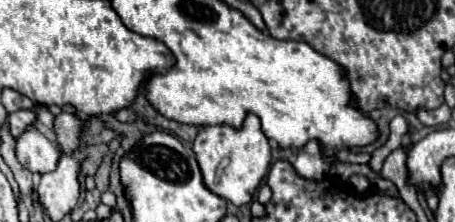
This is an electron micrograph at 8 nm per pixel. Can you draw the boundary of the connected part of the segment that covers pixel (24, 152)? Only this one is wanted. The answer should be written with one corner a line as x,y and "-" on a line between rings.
28,127
16,141
18,161
32,173
54,171
60,159
60,149
48,137
44,137
36,127

